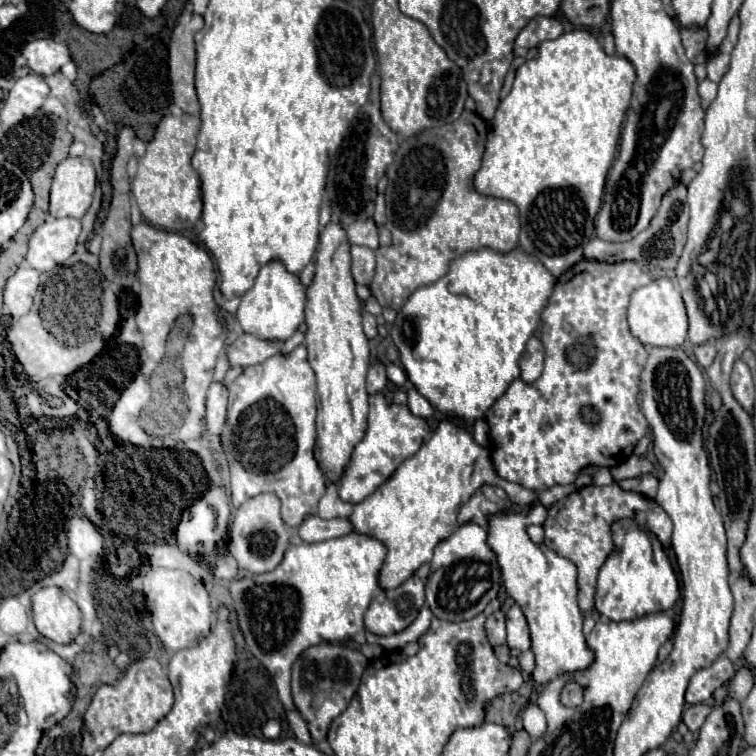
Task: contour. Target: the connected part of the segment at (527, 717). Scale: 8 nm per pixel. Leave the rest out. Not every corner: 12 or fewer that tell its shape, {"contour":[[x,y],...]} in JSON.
{"contour":[[536,704],[524,712],[532,742],[546,732],[546,716]]}

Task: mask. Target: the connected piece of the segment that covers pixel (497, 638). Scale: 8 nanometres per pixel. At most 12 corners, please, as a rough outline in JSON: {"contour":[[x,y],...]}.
{"contour":[[504,612],[486,618],[490,646],[506,644]]}

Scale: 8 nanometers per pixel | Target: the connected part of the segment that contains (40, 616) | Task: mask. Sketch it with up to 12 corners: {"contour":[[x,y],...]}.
{"contour":[[58,586],[32,596],[38,632],[70,644],[80,608]]}

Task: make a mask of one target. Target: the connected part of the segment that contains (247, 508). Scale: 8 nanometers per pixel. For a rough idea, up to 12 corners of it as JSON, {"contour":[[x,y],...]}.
{"contour":[[274,492],[236,510],[228,550],[252,574],[282,562],[290,536]]}

